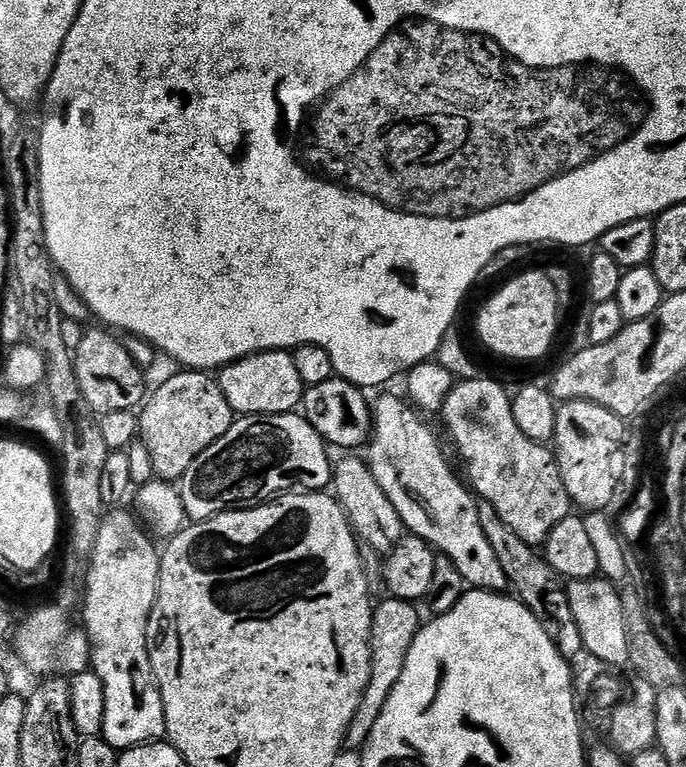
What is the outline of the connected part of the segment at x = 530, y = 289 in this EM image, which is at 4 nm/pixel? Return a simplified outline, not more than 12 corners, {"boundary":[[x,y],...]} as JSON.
{"boundary":[[524,272],[484,304],[480,340],[508,360],[540,360],[556,340],[558,294]]}

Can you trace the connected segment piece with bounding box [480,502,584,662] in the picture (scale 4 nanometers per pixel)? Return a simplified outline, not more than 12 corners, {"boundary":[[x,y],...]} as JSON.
{"boundary":[[492,504],[480,521],[511,591],[565,660],[584,643],[568,584]]}

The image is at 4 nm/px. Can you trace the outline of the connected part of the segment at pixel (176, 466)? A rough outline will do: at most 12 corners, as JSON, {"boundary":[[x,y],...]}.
{"boundary":[[181,370],[139,413],[154,473],[178,482],[230,430],[219,379]]}

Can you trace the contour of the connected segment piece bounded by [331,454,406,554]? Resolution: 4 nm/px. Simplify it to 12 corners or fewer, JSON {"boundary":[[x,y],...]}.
{"boundary":[[337,459],[331,487],[371,551],[406,535],[367,459]]}

